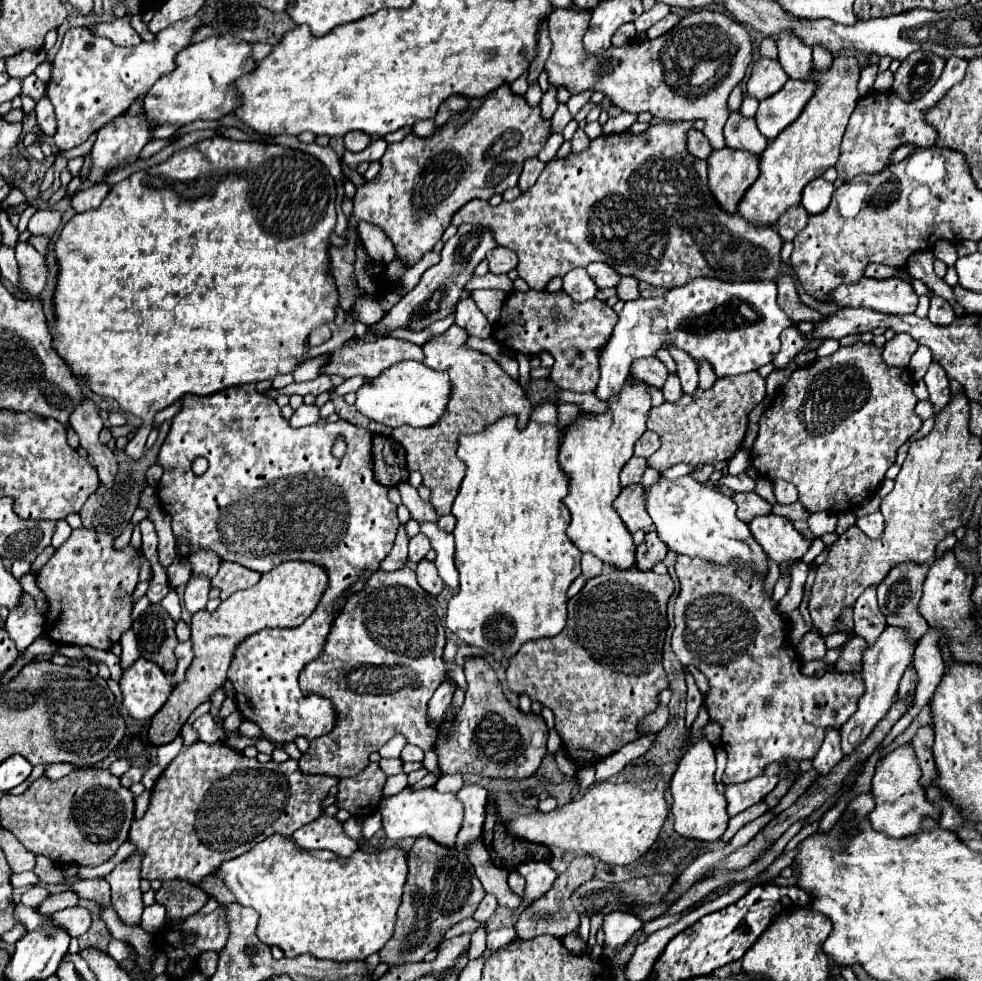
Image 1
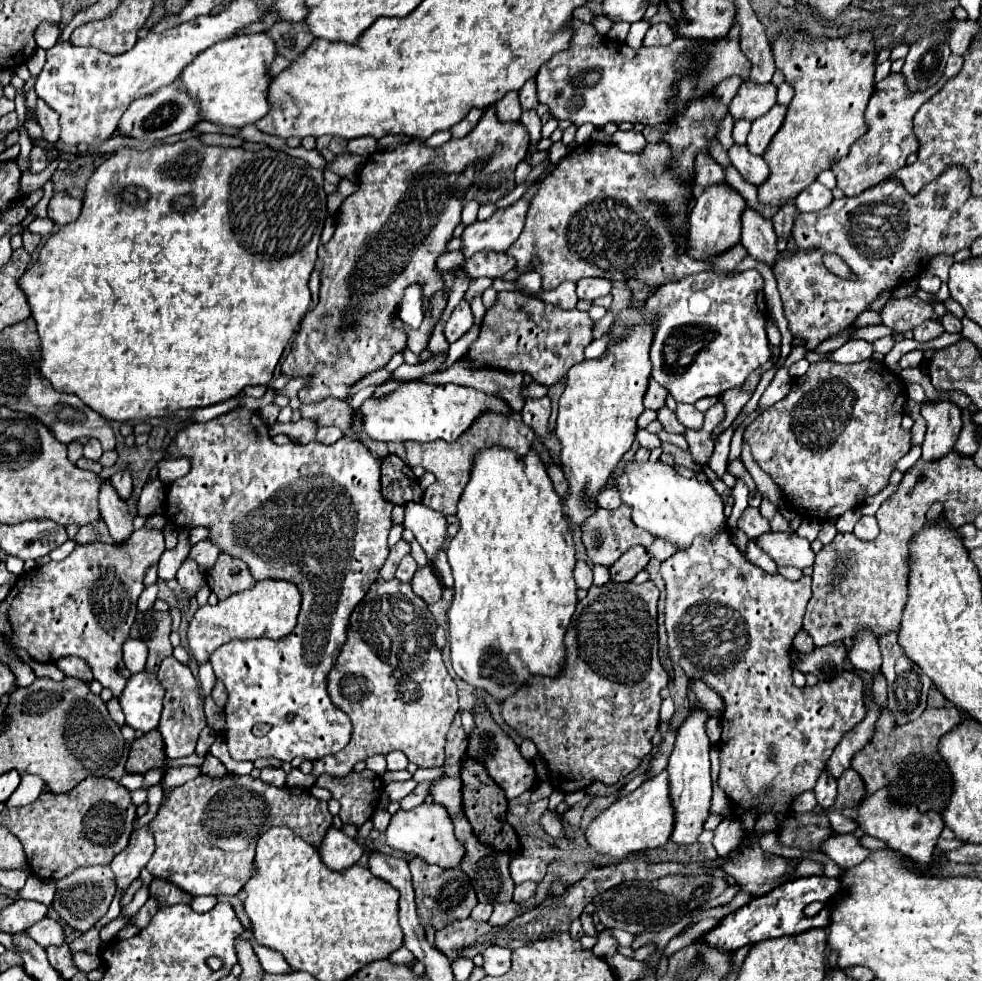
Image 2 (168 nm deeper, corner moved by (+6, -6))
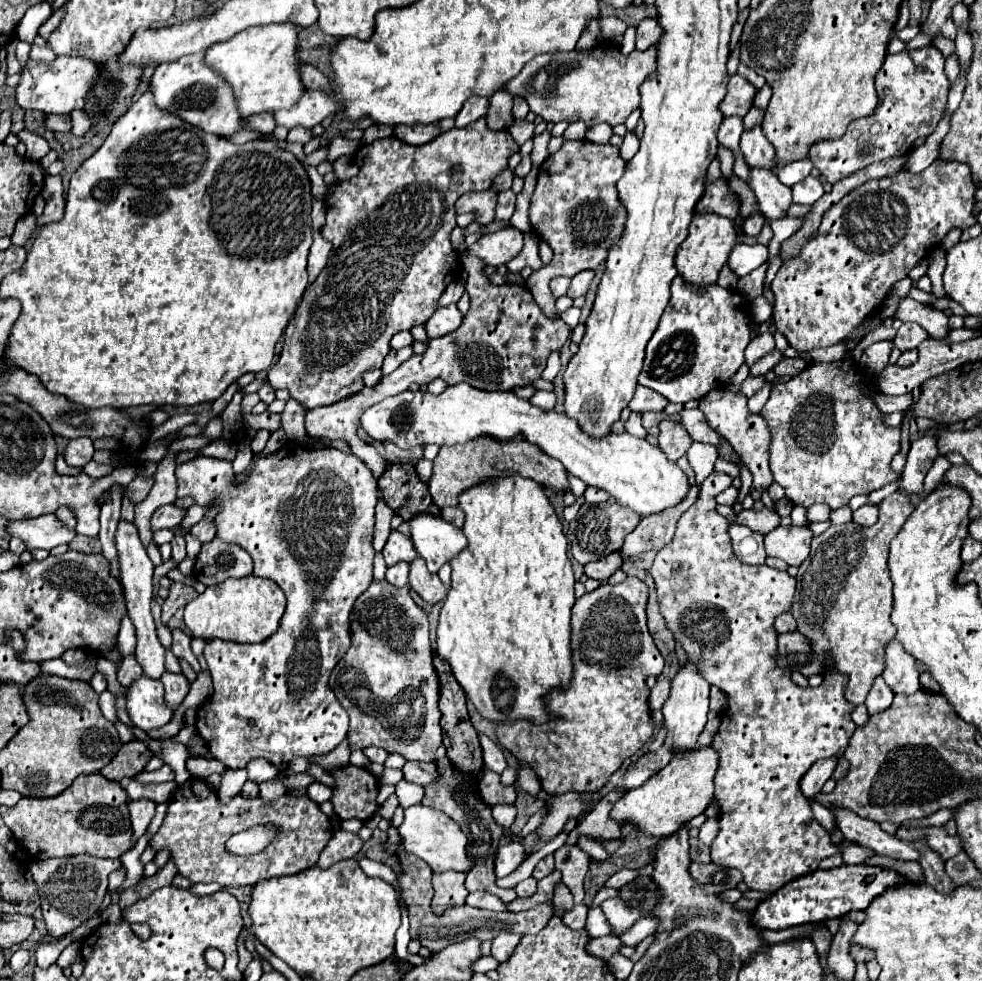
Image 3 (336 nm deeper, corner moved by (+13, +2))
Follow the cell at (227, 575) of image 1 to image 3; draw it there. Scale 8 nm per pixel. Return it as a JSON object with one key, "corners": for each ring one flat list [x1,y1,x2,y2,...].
{"corners":[[217,537,201,547,193,569,193,577,207,587,219,585,229,577,247,577,251,573,251,555,245,549,233,543,225,543]]}

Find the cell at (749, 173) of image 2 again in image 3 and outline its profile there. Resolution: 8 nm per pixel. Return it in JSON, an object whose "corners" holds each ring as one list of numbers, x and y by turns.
{"corners":[[749,167,749,187,753,189,759,209,771,217,785,217,787,207,791,205,791,189,783,185,771,169]]}

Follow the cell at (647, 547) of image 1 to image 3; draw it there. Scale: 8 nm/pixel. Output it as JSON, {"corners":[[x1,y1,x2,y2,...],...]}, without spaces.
{"corners":[[615,551,615,553,609,553,607,557,603,557,599,561,585,565,585,575,599,579,599,581,607,581,621,565,623,565,623,555,621,555,621,551]]}

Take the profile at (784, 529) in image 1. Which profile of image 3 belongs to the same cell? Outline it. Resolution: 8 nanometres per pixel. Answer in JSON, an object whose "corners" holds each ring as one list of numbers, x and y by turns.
{"corners":[[777,527,777,529,773,529,765,535,765,551,767,551,769,557,779,557,787,565,799,567,799,563,805,561,805,557,809,555,811,539,813,539,813,533,811,533,809,527]]}

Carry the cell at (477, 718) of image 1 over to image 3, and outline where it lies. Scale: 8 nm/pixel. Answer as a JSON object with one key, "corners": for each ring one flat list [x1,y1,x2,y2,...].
{"corners":[[483,767,483,777,479,781,479,793,485,803,491,807,497,803,515,803,517,791,513,785,503,785,501,775]]}

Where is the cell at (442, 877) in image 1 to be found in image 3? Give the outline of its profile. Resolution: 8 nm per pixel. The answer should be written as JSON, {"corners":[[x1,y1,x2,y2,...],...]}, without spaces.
{"corners":[[457,871,433,873,433,889,435,889,435,897,431,901,431,909,435,915,441,915,449,907,463,905,467,899,465,873,457,873]]}

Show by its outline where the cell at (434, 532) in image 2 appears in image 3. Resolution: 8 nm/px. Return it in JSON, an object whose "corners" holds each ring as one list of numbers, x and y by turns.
{"corners":[[417,513,409,519,411,539,419,557,427,561,427,569,437,573,467,543,463,531,433,513]]}

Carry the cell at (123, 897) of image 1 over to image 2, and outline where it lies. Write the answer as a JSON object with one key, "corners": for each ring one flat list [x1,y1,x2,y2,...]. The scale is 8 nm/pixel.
{"corners":[[148,825,136,829,130,837,128,847,114,857,110,863,114,875,116,875,116,885,120,889,128,889,134,879,138,879,140,869,150,861,154,853,154,839,152,831,148,831]]}

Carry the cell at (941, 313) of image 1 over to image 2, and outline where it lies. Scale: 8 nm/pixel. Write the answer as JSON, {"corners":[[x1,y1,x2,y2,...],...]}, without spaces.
{"corners":[[926,321,914,329,914,339,918,343,928,343,928,341,940,337,942,333,944,333,944,327,940,321]]}

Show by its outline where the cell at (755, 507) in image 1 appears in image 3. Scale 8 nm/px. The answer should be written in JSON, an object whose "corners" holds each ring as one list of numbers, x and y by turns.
{"corners":[[763,507,761,511,753,511,753,509,743,509,737,513,735,519,739,525,747,525,749,529,765,535,769,531,773,531,779,525,779,515,767,507]]}

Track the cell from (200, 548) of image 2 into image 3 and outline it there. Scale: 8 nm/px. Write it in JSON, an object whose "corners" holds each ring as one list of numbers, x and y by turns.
{"corners":[[199,521,197,525,191,527,189,531,197,541,201,543,209,543,213,537,215,537,215,527,213,527,213,521]]}

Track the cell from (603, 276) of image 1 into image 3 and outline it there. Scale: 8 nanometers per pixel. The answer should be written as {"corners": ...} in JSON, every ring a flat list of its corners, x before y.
{"corners":[[581,271,581,273,577,273,577,275,571,279,571,287,569,287,567,295,569,295,571,299,585,295,585,293,589,291,589,283,591,283,593,275,595,275,593,271]]}

